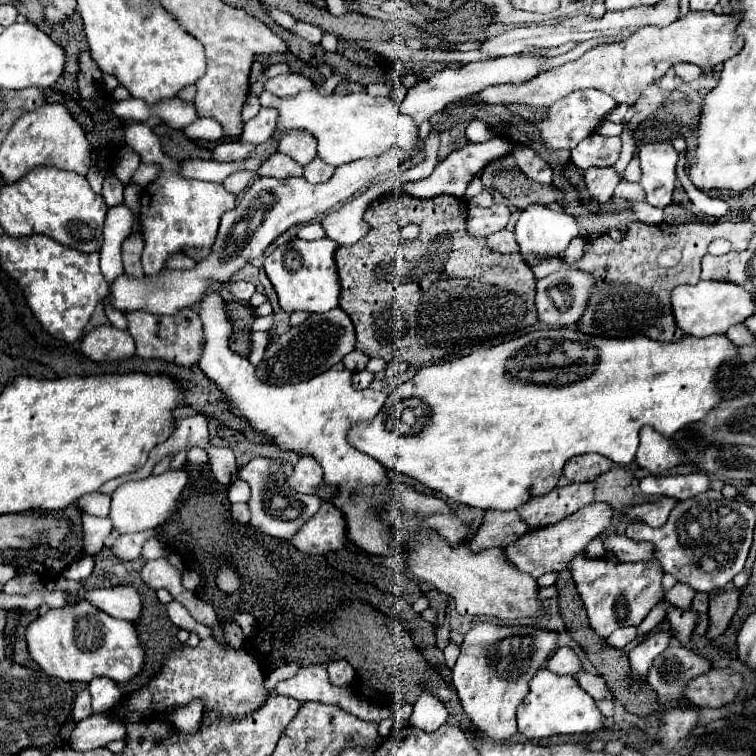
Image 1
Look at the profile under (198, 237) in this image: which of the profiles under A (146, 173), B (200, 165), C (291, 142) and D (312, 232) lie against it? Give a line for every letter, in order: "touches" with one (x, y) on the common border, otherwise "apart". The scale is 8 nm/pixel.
A: touches (156, 174)
B: touches (196, 178)
C: apart
D: apart

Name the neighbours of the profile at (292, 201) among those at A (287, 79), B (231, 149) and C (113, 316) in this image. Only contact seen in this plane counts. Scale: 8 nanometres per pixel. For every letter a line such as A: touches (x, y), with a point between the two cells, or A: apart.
A: apart
B: apart
C: touches (116, 308)

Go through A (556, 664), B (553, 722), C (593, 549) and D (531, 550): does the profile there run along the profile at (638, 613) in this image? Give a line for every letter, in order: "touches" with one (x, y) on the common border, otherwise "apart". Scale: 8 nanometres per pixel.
A: apart
B: apart
C: touches (591, 557)
D: touches (574, 558)

